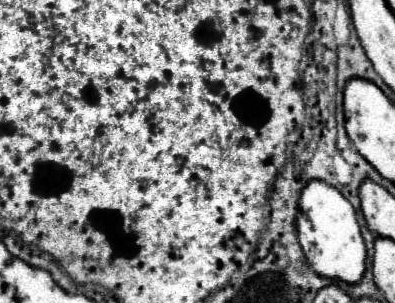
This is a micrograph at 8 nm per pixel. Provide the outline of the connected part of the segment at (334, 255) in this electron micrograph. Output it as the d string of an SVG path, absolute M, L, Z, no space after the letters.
M311 180L301 190L299 214L295 218L295 226L303 254L317 274L325 278L339 278L349 284L361 280L367 260L365 242L351 202L337 188L333 188L323 180Z

